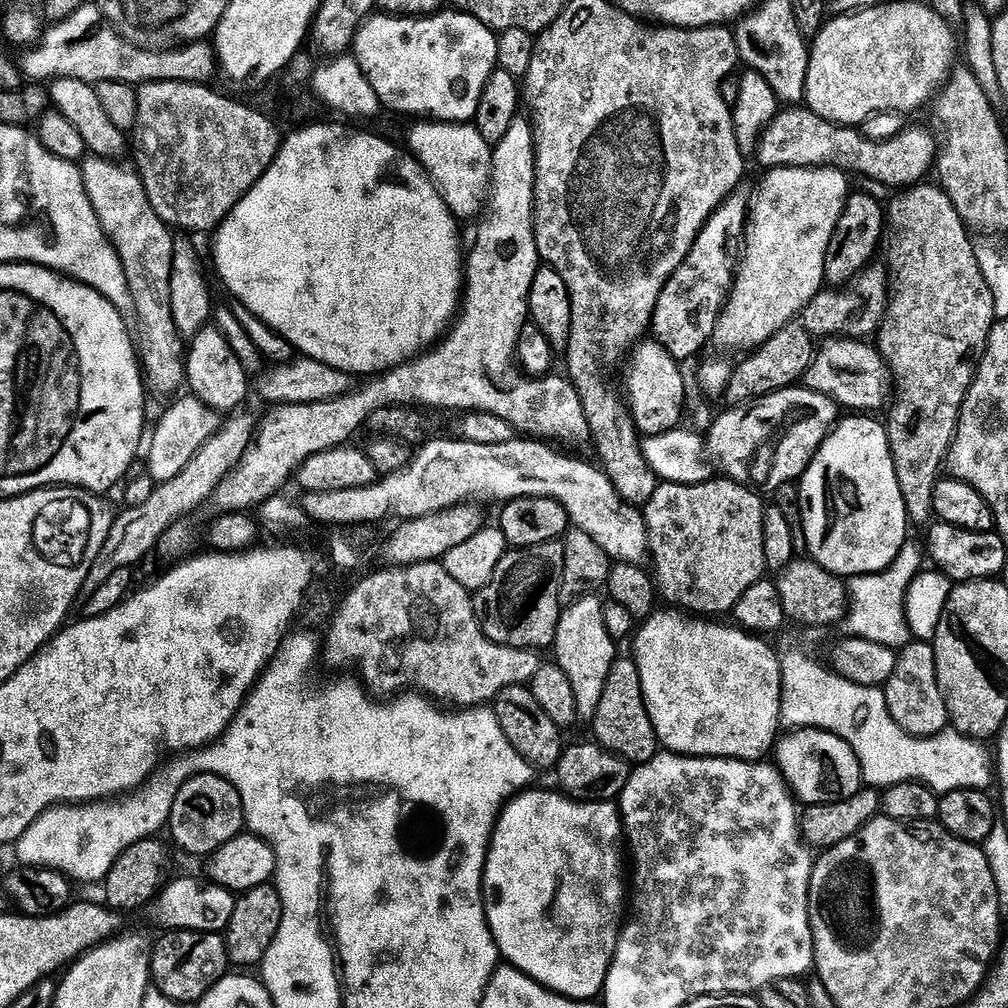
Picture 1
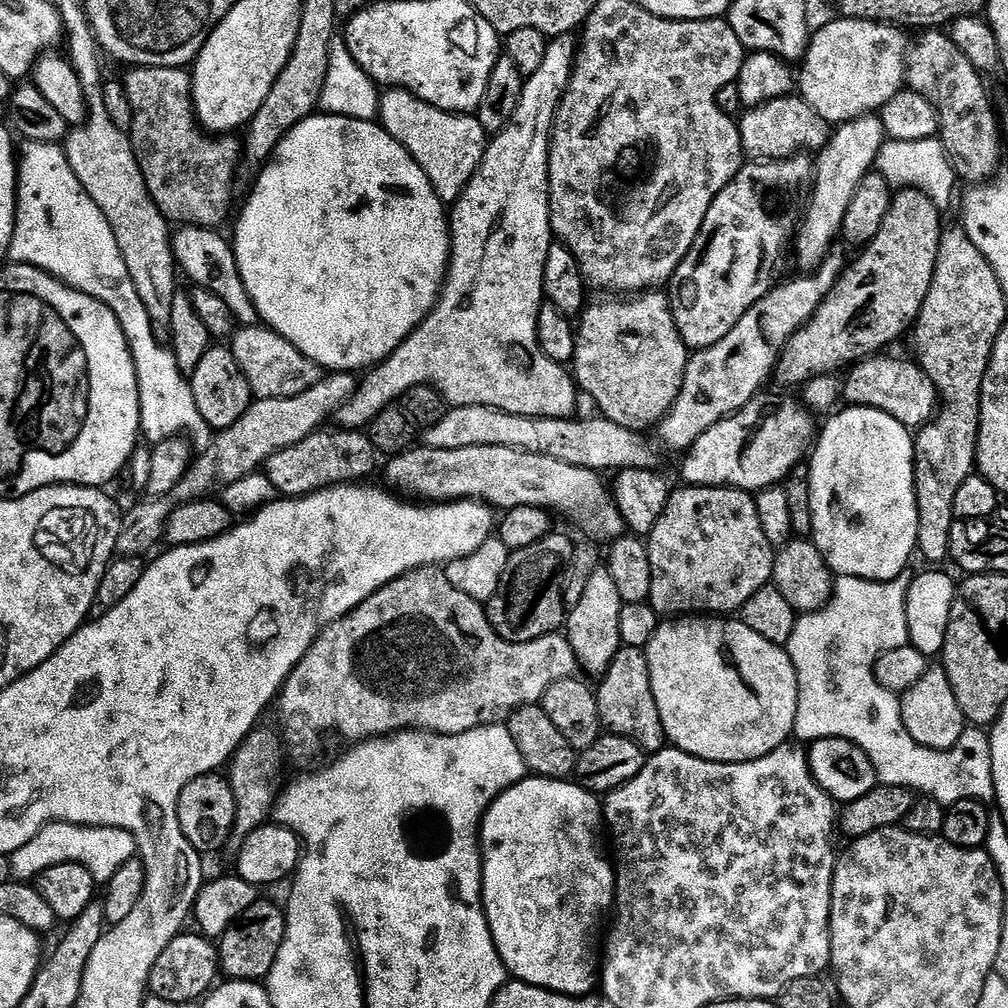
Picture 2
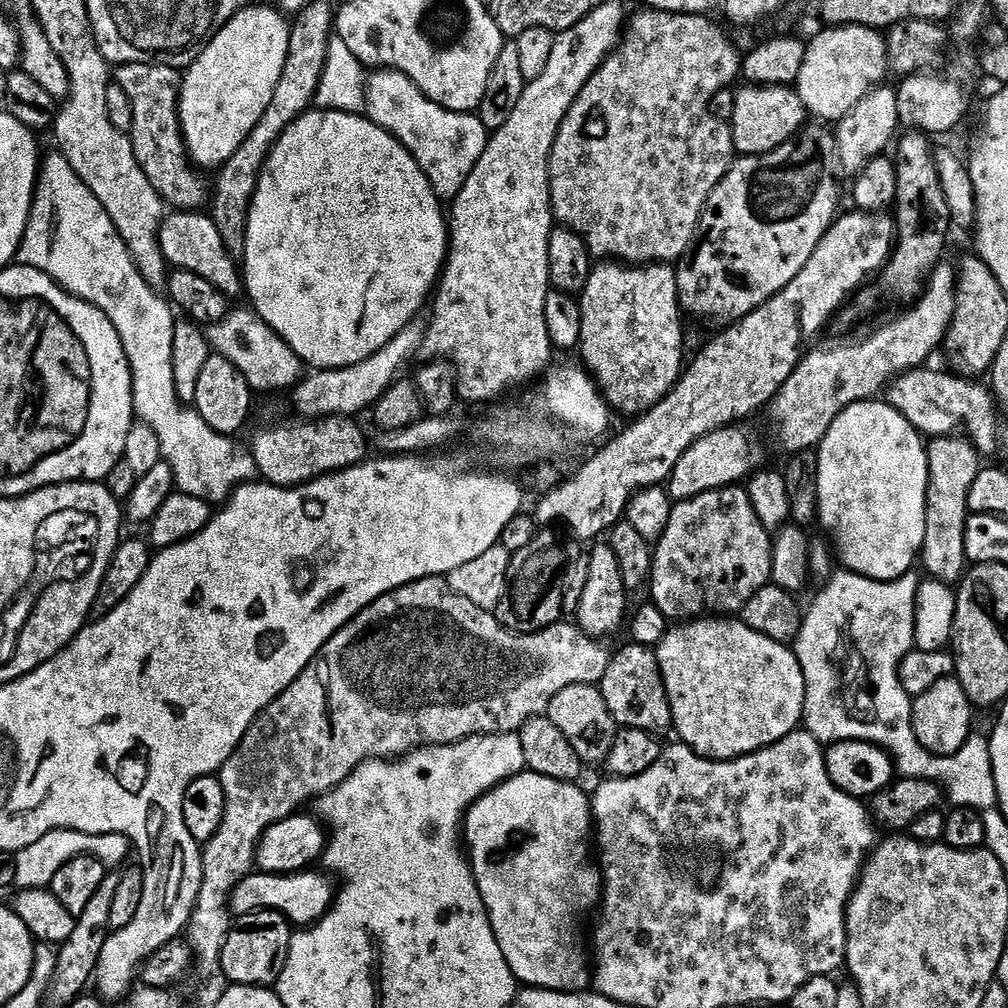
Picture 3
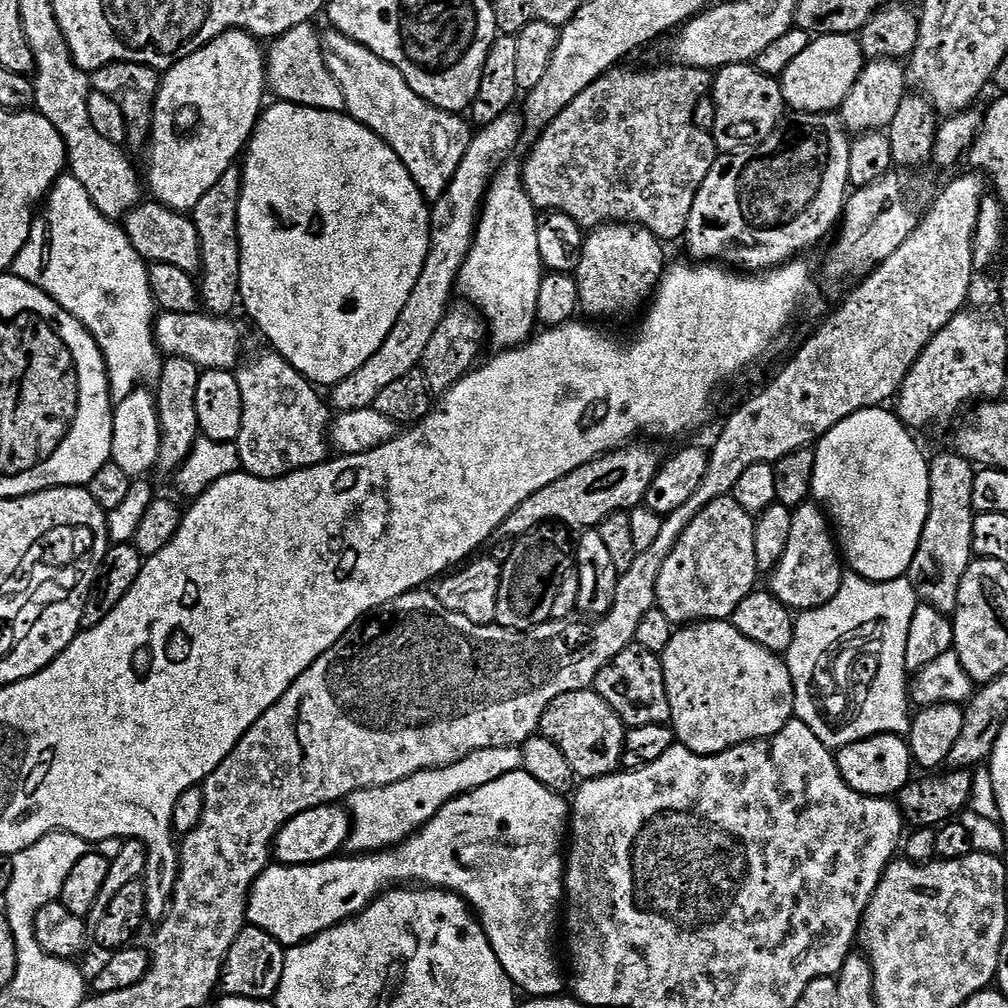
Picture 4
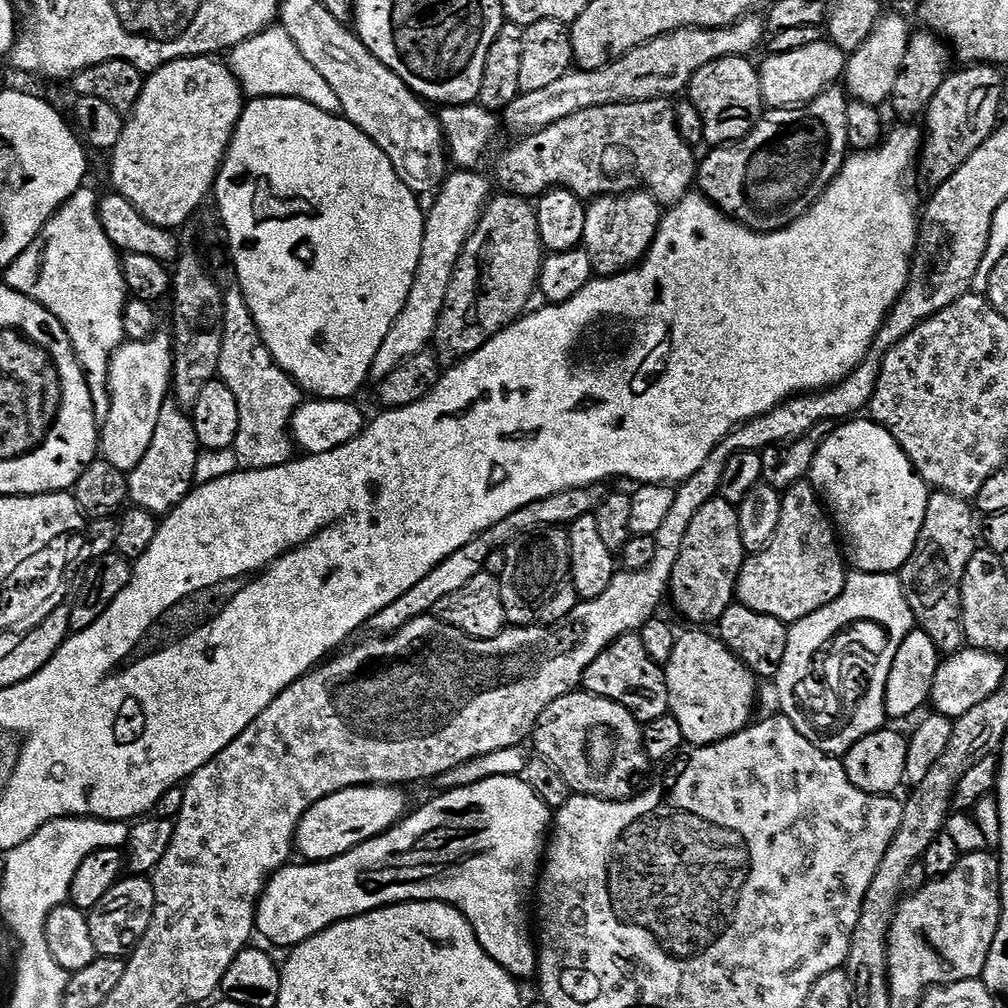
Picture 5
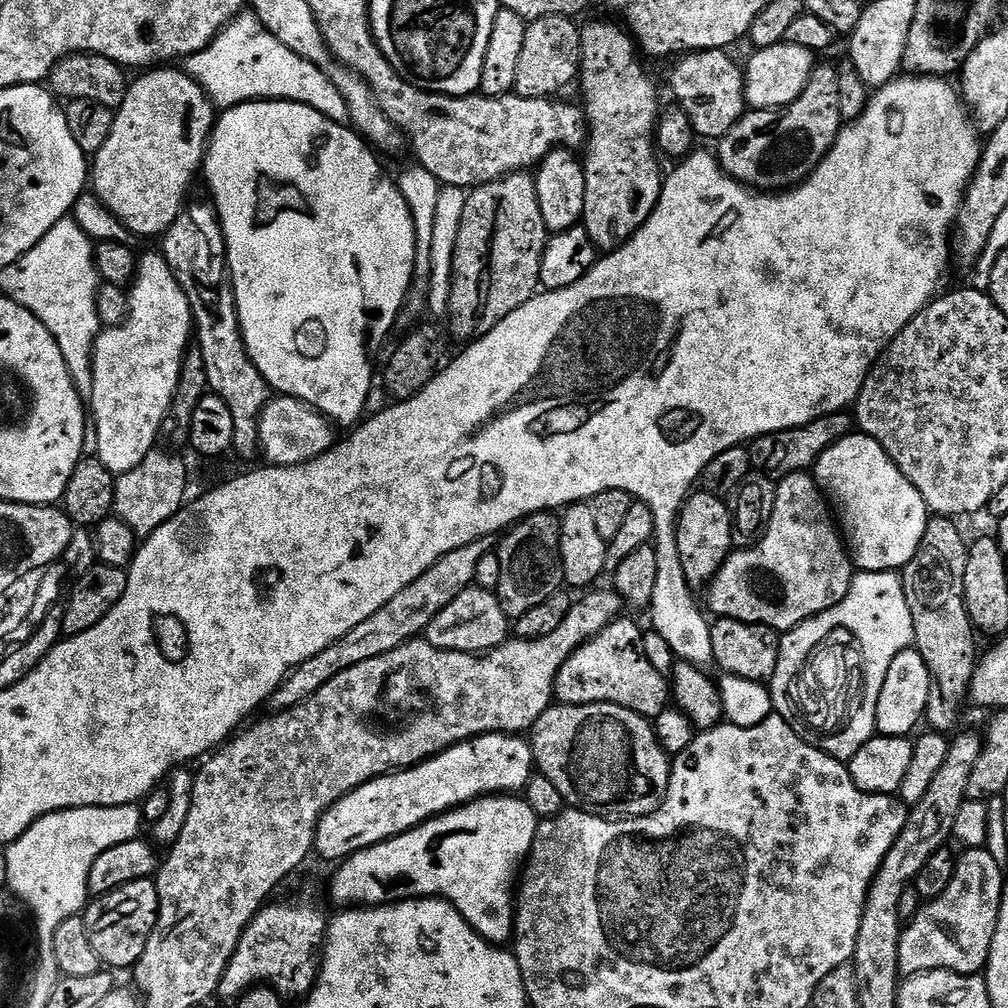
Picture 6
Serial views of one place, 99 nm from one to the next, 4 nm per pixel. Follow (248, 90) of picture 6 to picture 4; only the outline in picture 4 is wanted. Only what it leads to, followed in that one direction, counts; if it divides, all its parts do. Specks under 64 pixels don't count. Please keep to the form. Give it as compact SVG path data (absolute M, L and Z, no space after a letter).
M311 23L294 26L289 32L283 32L271 41L272 49L266 52L266 84L269 89L277 92L281 101L298 104L302 108L319 108L321 112L344 112L344 95L330 74L328 63L324 61L325 51L322 47L321 33L312 29Z

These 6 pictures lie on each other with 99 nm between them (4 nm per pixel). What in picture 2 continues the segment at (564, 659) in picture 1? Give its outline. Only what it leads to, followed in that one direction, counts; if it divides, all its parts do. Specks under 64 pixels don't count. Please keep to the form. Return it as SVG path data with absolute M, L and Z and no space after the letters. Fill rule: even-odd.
M597 570L586 582L576 604L571 605L566 616L566 639L572 648L573 657L589 672L593 678L603 676L610 666L622 643L619 636L619 612L622 601L618 586L606 570ZM568 628L568 632L567 632Z

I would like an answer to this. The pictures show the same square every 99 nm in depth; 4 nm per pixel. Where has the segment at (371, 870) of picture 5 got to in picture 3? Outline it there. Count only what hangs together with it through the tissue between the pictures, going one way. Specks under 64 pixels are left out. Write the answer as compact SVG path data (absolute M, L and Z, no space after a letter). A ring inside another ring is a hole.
M527 770L520 773L518 776L513 776L512 779L504 781L504 783L500 784L498 787L493 788L492 791L487 792L485 796L481 800L477 800L475 804L472 805L471 808L468 809L463 821L462 821L462 836L466 841L466 855L470 861L470 867L472 870L472 877L476 880L476 886L480 891L480 897L482 898L482 902L484 903L484 909L488 911L488 921L490 922L490 926L492 927L492 932L496 935L496 941L498 942L498 946L502 950L502 954L506 958L506 962L510 966L510 970L516 975L517 981L521 985L531 986L534 988L548 988L552 992L583 992L585 989L589 987L590 984L590 960L584 957L584 948L580 945L580 919L583 918L584 915L587 914L588 911L595 909L597 907L598 901L602 896L602 876L598 871L597 865L594 863L593 857L592 860L588 857L588 844L590 848L590 837L594 832L594 821L592 819L592 812L590 809L590 796L586 791L583 792L582 789L576 788L575 783L565 782L562 780L555 780L554 778L546 778L542 774L538 774L537 772L529 772ZM254 872L244 880L230 895L231 911L238 916L249 915L267 910L284 912L289 920L304 928L317 922L331 908L334 900L334 888L318 874L311 872L277 874Z

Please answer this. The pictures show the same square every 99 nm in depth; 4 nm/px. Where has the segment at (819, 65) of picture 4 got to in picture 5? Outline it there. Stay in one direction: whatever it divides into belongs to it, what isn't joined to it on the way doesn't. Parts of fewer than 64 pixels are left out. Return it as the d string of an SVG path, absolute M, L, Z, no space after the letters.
M831 42L802 46L802 50L790 50L769 55L769 60L759 65L760 85L765 105L769 109L803 106L821 96L843 77L846 54Z

